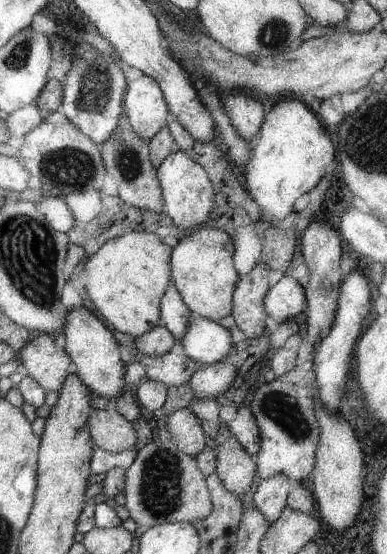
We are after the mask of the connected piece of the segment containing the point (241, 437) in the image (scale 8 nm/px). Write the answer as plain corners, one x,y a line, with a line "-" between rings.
241,405
235,413
233,419
225,421
225,425
229,427
229,433
239,441
239,445
251,455
255,457
259,451
259,427
255,423
255,417
251,413
251,409
247,409
245,405

